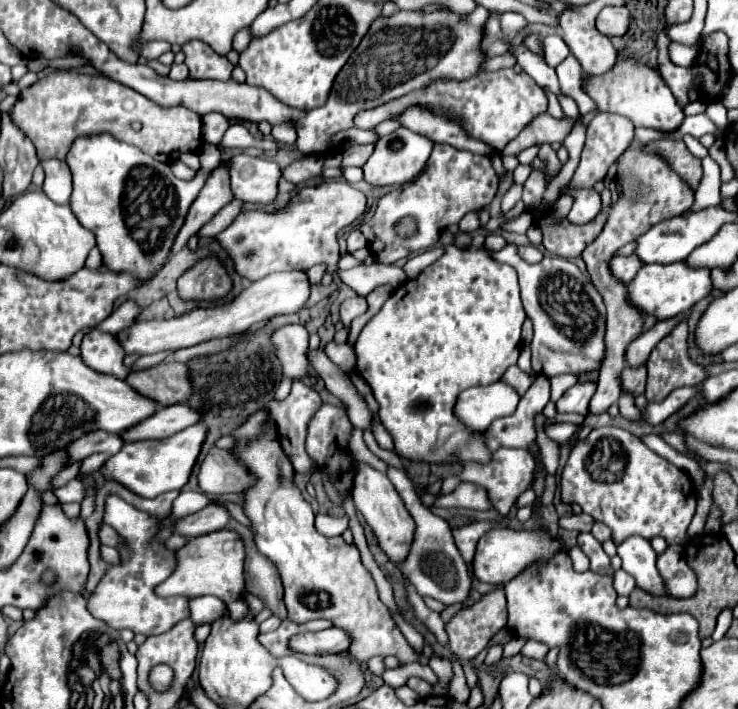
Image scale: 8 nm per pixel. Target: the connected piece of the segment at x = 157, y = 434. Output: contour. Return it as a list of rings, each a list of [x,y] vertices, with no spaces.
[[[176,403],[170,407],[162,407],[158,413],[148,417],[144,423],[128,429],[122,437],[126,443],[140,441],[140,439],[166,439],[174,433],[200,423],[202,415],[198,409]]]

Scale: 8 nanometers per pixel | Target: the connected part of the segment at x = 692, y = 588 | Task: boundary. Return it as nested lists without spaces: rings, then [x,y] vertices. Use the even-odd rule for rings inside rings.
[[[670,545],[656,559],[658,573],[666,585],[666,591],[672,597],[692,597],[696,593],[696,575],[684,561],[680,545]]]

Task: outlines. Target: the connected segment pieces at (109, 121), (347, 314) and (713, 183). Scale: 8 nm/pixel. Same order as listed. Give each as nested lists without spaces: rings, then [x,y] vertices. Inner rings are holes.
[[[52,71],[32,87],[24,89],[22,99],[18,99],[10,113],[16,125],[20,125],[26,137],[36,145],[40,159],[64,159],[74,137],[90,133],[110,133],[118,141],[136,145],[152,157],[160,153],[170,157],[174,153],[196,151],[202,145],[202,119],[198,113],[192,113],[186,107],[162,107],[106,75]],[[132,121],[140,121],[142,129],[132,131]]]
[[[352,297],[352,299],[346,299],[342,305],[340,305],[340,319],[344,321],[344,325],[348,327],[352,323],[354,317],[366,313],[368,309],[368,303],[364,297]]]
[[[712,157],[702,159],[702,181],[696,189],[696,201],[692,209],[702,209],[704,205],[720,205],[720,167]]]

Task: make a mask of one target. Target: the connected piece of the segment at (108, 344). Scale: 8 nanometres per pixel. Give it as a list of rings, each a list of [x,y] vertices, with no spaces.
[[[90,331],[82,339],[82,359],[84,363],[100,373],[114,375],[118,379],[126,379],[130,367],[124,365],[124,349],[120,349],[120,341],[112,333],[104,331]]]

